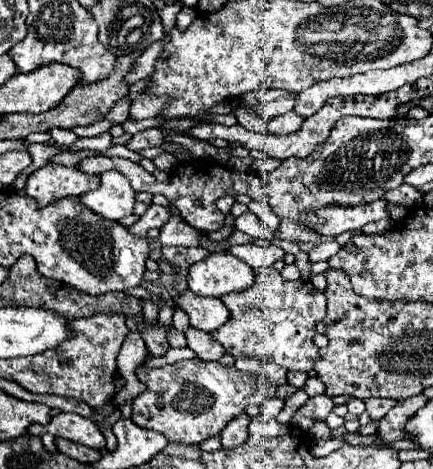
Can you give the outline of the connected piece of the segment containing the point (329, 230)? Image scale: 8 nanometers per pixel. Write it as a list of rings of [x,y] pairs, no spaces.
[[[375,200],[371,204],[361,204],[353,208],[327,206],[323,210],[317,210],[317,216],[325,218],[325,224],[315,228],[315,232],[323,236],[339,236],[341,232],[347,232],[347,230],[361,230],[369,222],[391,218],[387,210],[387,202],[383,200]]]

